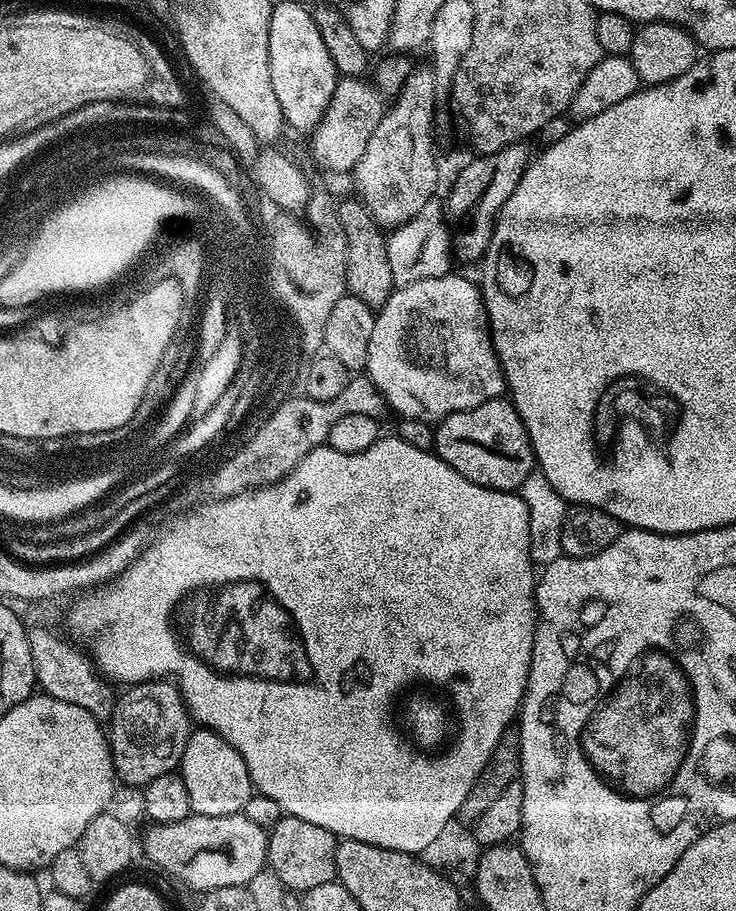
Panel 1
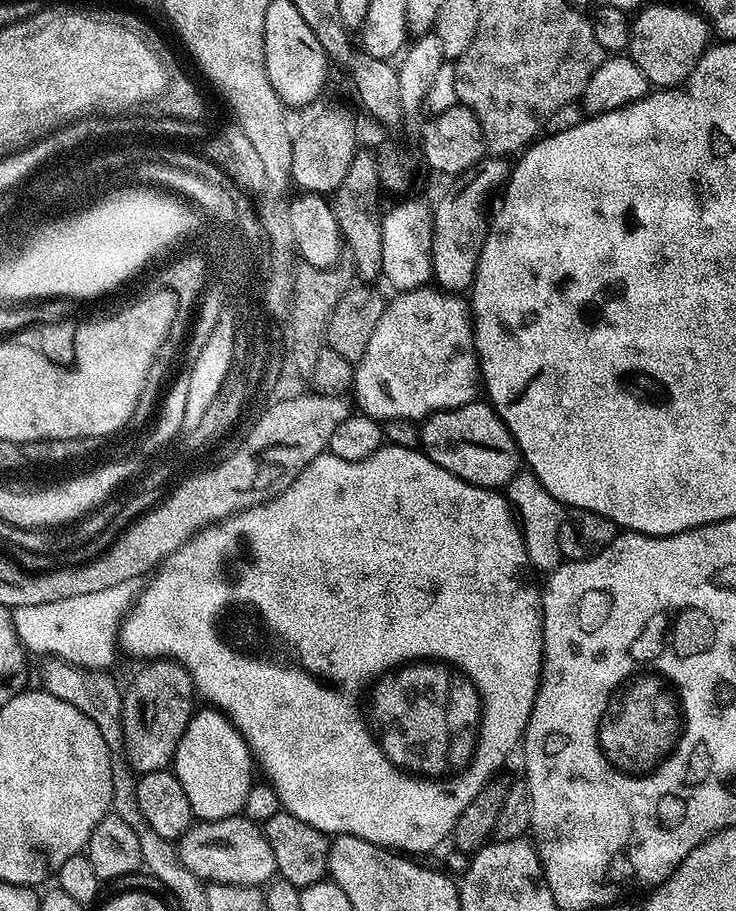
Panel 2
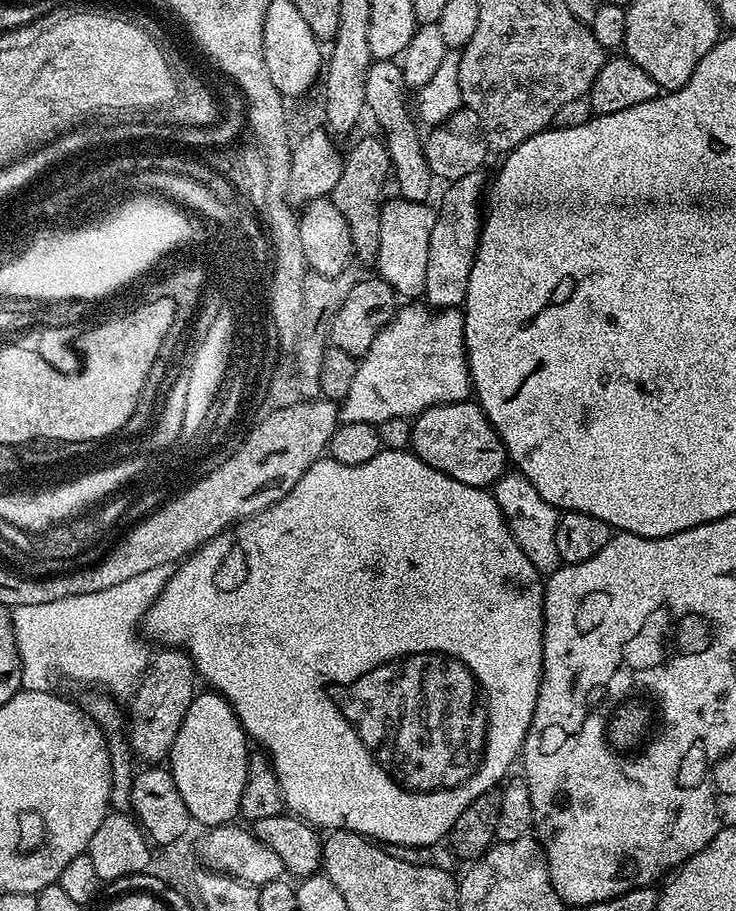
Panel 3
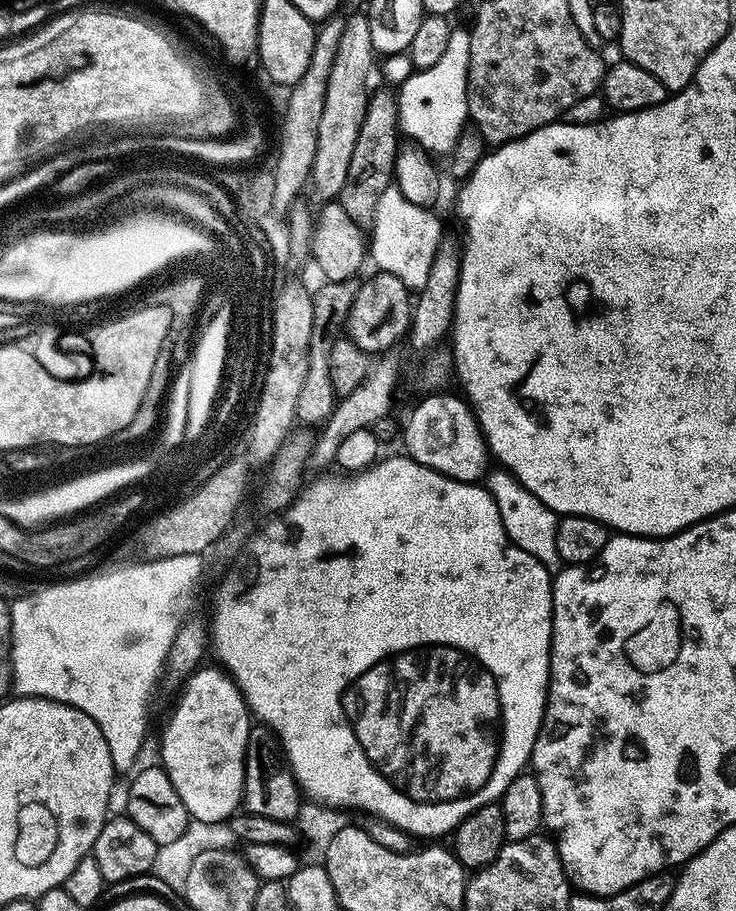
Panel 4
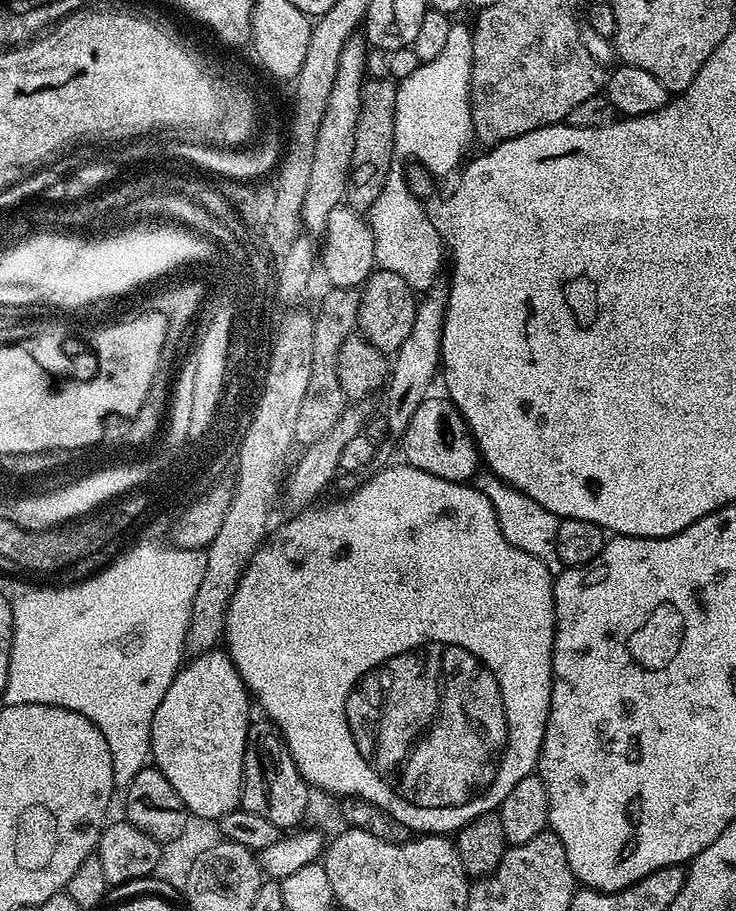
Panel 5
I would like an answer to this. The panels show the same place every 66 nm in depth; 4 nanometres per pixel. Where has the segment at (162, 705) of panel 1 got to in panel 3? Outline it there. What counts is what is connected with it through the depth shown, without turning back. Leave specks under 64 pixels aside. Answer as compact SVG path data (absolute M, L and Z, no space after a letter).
M165 647L160 653L151 657L150 663L143 676L140 677L140 683L136 685L131 697L127 715L130 719L126 724L126 733L128 740L131 741L133 752L144 762L164 762L169 759L174 738L178 738L178 730L182 730L182 722L190 710L192 700L198 695L198 673L196 665L193 664L191 656L179 648Z

